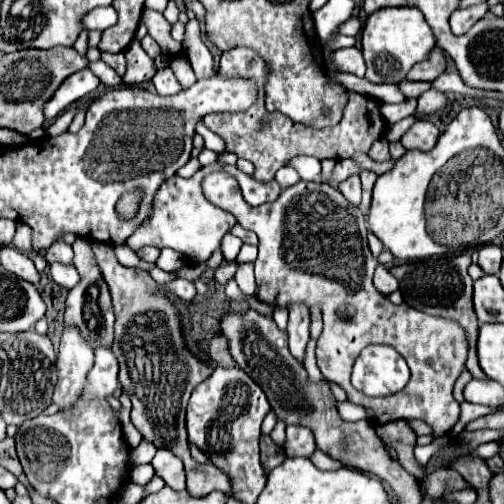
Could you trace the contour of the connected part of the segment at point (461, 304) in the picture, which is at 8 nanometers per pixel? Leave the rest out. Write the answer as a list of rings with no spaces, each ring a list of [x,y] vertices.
[[[446,254],[446,256],[436,256],[428,260],[416,260],[400,266],[392,266],[390,272],[398,278],[400,282],[400,292],[404,296],[404,302],[410,304],[412,308],[418,308],[420,312],[426,312],[430,316],[448,316],[450,320],[456,320],[470,342],[468,348],[468,360],[466,368],[474,378],[486,378],[482,368],[478,366],[476,358],[476,338],[478,338],[478,320],[472,308],[472,278],[468,276],[468,266],[470,266],[470,254]]]

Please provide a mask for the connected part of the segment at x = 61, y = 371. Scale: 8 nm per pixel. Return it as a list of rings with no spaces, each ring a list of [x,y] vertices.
[[[66,326],[58,348],[58,382],[54,388],[54,404],[70,410],[86,384],[86,374],[94,364],[94,352],[76,326]]]

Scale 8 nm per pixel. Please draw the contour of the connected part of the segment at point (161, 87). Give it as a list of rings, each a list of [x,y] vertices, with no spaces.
[[[170,68],[158,70],[156,76],[152,78],[152,84],[160,96],[172,96],[172,94],[182,92],[182,86],[178,84],[178,80],[176,80],[174,72],[170,72]]]

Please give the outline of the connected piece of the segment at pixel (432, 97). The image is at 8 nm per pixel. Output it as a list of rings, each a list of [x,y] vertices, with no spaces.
[[[422,94],[418,98],[418,114],[436,114],[448,106],[446,94]]]

